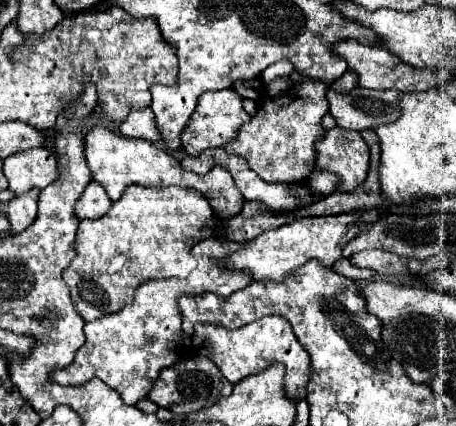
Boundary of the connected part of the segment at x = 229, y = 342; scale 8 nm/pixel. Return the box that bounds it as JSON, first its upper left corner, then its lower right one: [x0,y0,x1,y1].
[193,316,311,400]

